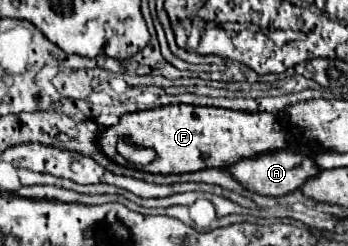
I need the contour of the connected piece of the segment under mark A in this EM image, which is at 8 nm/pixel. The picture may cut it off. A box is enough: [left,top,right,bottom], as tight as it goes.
[229,151,321,197]

